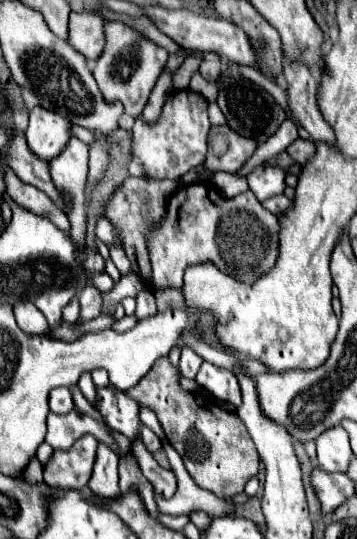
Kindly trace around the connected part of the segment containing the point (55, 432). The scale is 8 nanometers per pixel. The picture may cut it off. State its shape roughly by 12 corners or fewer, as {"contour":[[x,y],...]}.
{"contour":[[70,411],[48,415],[46,443],[70,449],[86,433],[116,447],[104,425]]}

